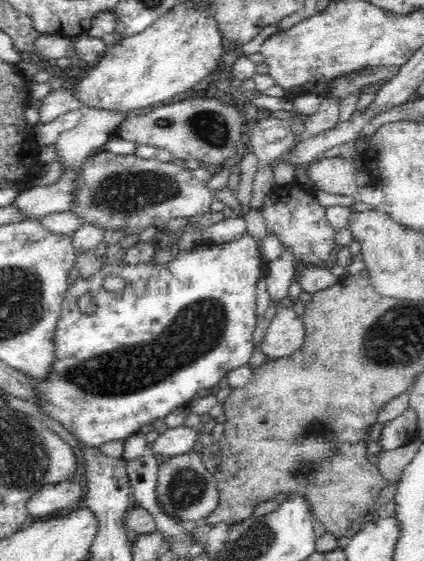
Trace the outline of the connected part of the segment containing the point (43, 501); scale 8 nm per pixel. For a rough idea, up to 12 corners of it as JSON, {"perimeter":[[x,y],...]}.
{"perimeter":[[78,478],[42,486],[26,503],[30,521],[83,504]]}

